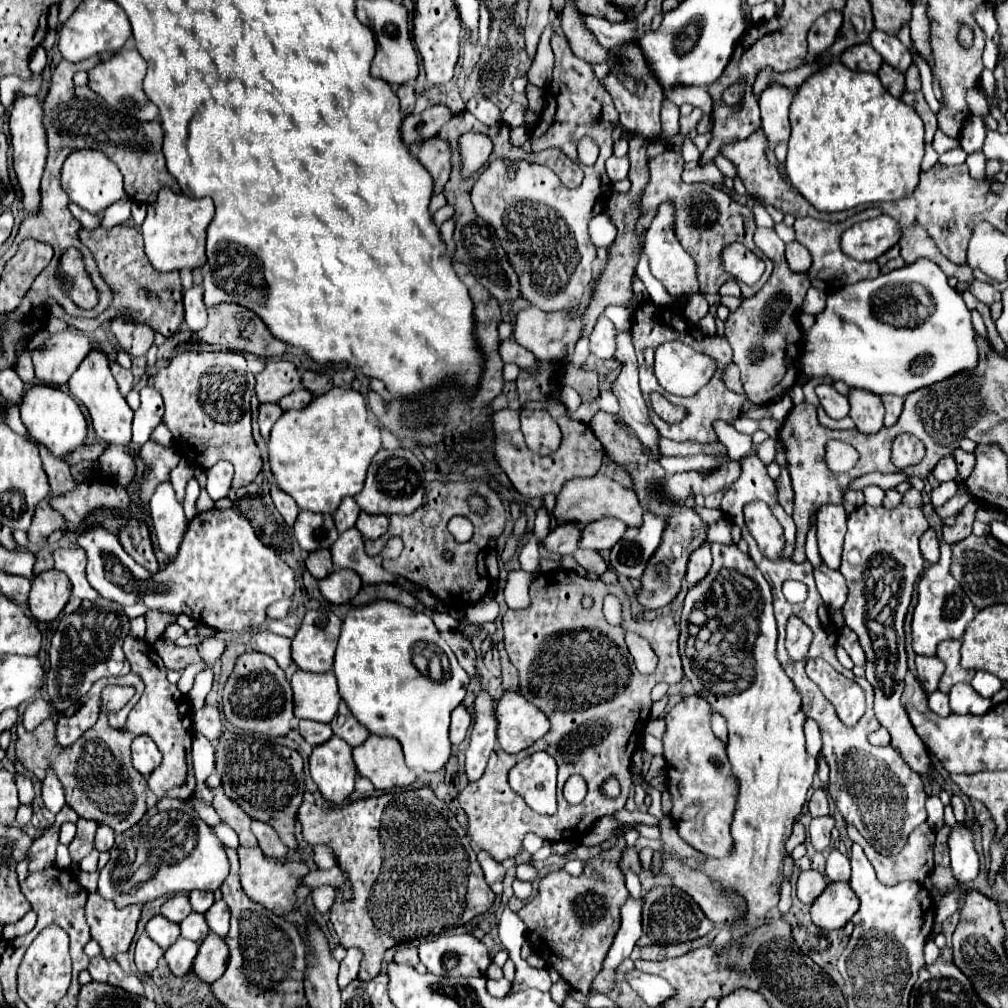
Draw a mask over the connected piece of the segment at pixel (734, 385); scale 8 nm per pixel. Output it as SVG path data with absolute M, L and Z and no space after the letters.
M733 362L726 368L722 381L724 381L724 385L726 385L726 387L728 387L731 391L745 394L745 391L742 390L743 386L740 380L740 371Z

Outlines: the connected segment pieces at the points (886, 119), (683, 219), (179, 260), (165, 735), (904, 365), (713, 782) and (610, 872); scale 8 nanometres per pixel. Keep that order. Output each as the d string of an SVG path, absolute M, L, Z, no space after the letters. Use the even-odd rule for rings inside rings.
M840 61L822 67L798 87L790 105L790 125L788 178L818 211L844 211L860 203L894 201L912 195L914 187L918 187L924 157L924 123L912 107L882 87L876 73L850 71Z
M670 147L664 153L660 153L658 157L652 157L648 161L648 169L650 169L650 181L642 195L642 207L640 207L642 215L646 215L650 209L656 209L662 203L670 203L674 207L676 211L674 231L682 247L696 261L700 293L716 295L720 285L728 279L728 273L720 265L720 253L724 247L732 243L746 243L746 247L750 247L756 255L762 255L762 251L754 243L756 221L754 221L752 209L746 205L740 205L730 195L726 195L720 189L714 189L708 183L692 183L692 185L684 183L680 177L682 175L682 155Z
M162 189L158 199L148 205L148 215L140 227L146 255L156 271L174 269L198 269L206 263L206 229L214 217L214 203L210 197L190 199L186 195L176 195L170 189Z
M126 637L124 639L124 655L130 661L130 667L134 673L138 673L144 683L146 691L136 703L136 707L128 715L128 729L134 735L150 735L154 743L158 745L162 753L162 763L154 769L154 773L148 779L150 791L162 799L162 797L176 797L176 799L188 799L192 797L192 789L180 791L178 787L186 783L186 737L192 733L192 719L190 719L190 707L184 703L184 695L178 691L176 685L170 685L166 679L166 667L162 659L158 659L158 653L154 647L142 639ZM182 707L182 709L180 709Z
M924 257L902 269L878 275L876 279L844 285L840 291L830 293L826 309L818 313L814 325L804 331L804 343L800 349L800 365L808 377L828 377L832 383L846 383L850 389L866 389L876 395L894 393L900 397L920 387L934 385L958 371L974 369L976 361L978 349L968 307L960 293L948 285L944 271Z
M690 695L684 697L674 709L670 709L664 719L666 719L666 733L662 737L662 743L664 743L664 759L668 765L668 789L672 793L670 815L678 827L678 833L688 845L706 853L708 857L720 859L722 855L730 855L732 851L730 819L734 813L734 799L738 799L738 779L730 775L730 761L724 743L710 729L708 723L710 705L700 695Z
M620 845L588 859L580 877L568 875L564 869L554 871L540 881L538 895L518 911L526 923L528 941L540 943L538 953L580 993L588 993L594 975L602 971L602 963L620 925L620 905L626 901L628 889L618 861Z

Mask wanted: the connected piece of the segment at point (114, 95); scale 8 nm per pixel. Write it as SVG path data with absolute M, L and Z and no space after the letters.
M122 49L120 53L112 55L108 61L98 63L88 71L88 87L102 95L110 107L116 107L118 111L138 117L140 121L154 121L158 119L158 107L146 97L142 89L142 81L146 75L146 61L140 57L136 49Z

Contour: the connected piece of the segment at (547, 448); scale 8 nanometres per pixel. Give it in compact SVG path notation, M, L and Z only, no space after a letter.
M520 409L520 423L530 451L538 455L550 455L560 445L560 437L562 437L560 427L546 409L542 411Z

